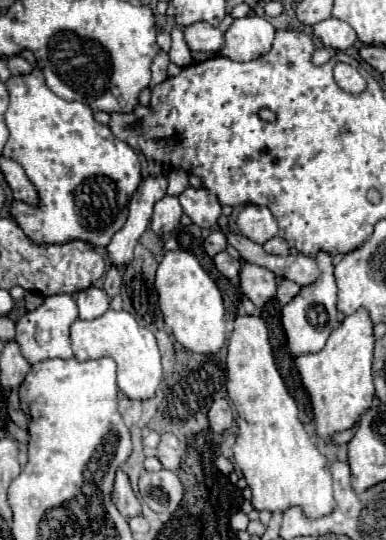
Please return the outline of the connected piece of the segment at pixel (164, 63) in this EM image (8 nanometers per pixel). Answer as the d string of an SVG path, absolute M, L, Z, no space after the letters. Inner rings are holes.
M160 51L160 53L156 55L156 59L154 59L154 63L151 65L150 90L152 90L155 85L158 85L158 83L162 83L162 81L168 77L168 75L166 75L166 67L168 67L168 63L170 63L168 53Z

